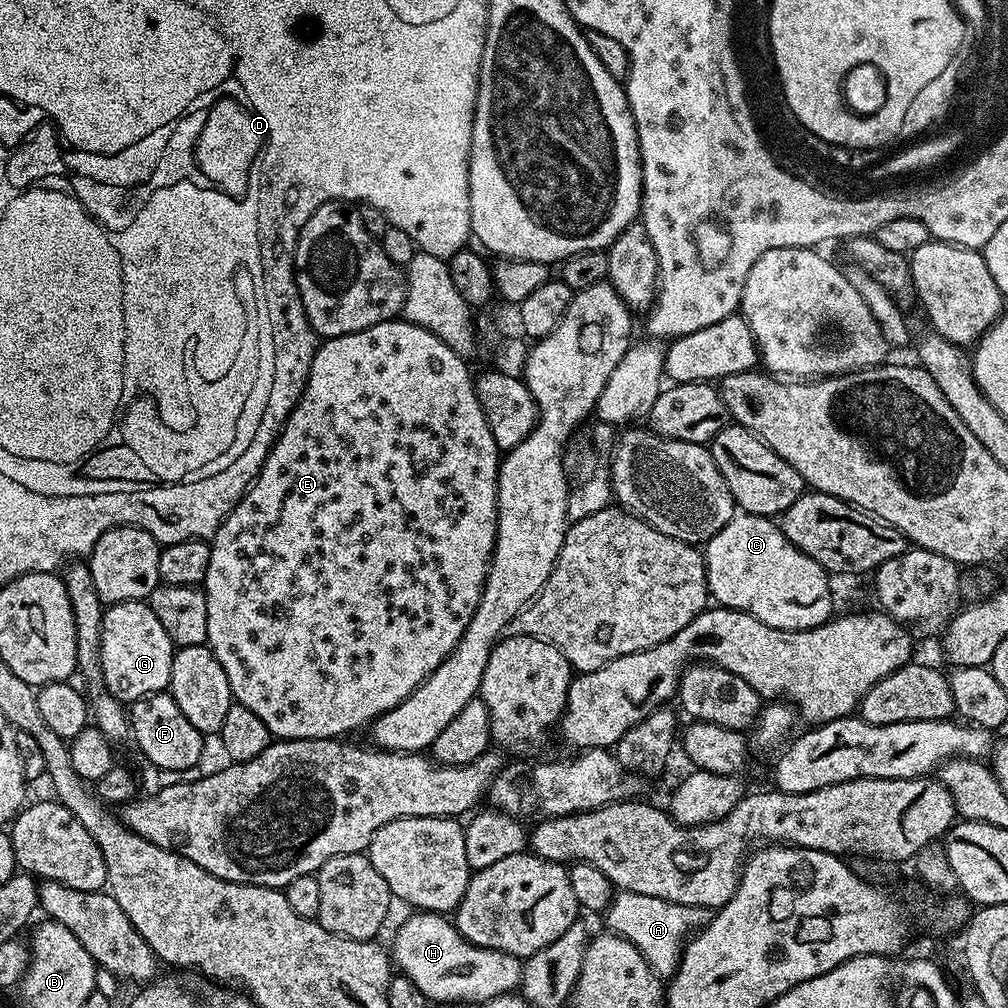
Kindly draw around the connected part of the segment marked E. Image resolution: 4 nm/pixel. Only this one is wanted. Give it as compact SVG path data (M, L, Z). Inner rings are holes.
M403 318L387 320L378 326L370 326L366 330L358 330L354 334L342 334L341 336L327 337L317 347L310 374L306 386L302 390L300 400L289 414L273 444L266 462L260 468L260 472L248 486L248 491L230 510L230 514L222 522L222 526L211 537L210 566L206 570L206 578L202 585L202 591L206 596L206 626L208 627L207 647L212 649L218 662L222 662L222 670L226 670L226 682L230 682L232 699L237 704L246 706L246 710L254 710L262 722L266 722L266 730L272 732L273 737L281 740L331 740L333 738L347 737L347 732L356 732L359 728L367 729L373 720L382 714L394 710L398 702L407 698L413 690L420 685L454 649L462 638L466 626L470 626L470 618L474 618L474 610L478 610L478 602L482 598L484 583L488 577L488 570L492 566L492 551L496 545L496 527L498 526L498 474L502 453L494 442L494 434L490 434L490 426L486 422L486 414L478 402L476 385L473 373L468 373L469 361L451 349L442 338L434 335L430 330L421 325L410 323Z

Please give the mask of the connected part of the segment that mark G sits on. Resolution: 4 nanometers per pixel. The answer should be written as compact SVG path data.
M131 600L121 604L110 604L105 607L102 618L102 654L100 655L100 669L104 684L114 698L122 702L140 700L144 696L151 696L153 692L163 692L170 682L174 645L170 634L166 634L166 626L158 622L158 614L143 600Z

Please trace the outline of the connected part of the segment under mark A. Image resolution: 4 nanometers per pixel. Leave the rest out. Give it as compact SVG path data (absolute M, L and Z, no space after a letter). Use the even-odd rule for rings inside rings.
M617 891L606 911L607 927L616 935L626 938L646 958L646 962L661 978L671 977L680 965L686 941L710 919L707 908L682 906L666 902L662 898L650 898L650 894L634 894Z

